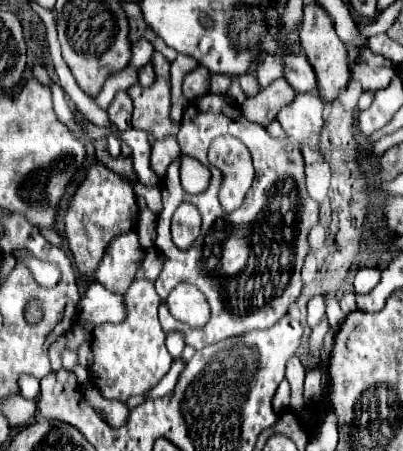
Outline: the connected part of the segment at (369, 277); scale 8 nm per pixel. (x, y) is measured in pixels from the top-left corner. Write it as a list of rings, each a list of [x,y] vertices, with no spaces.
[[[362,267],[362,269],[358,269],[358,273],[354,277],[354,289],[358,293],[372,291],[380,283],[380,275],[382,275],[380,267]]]

